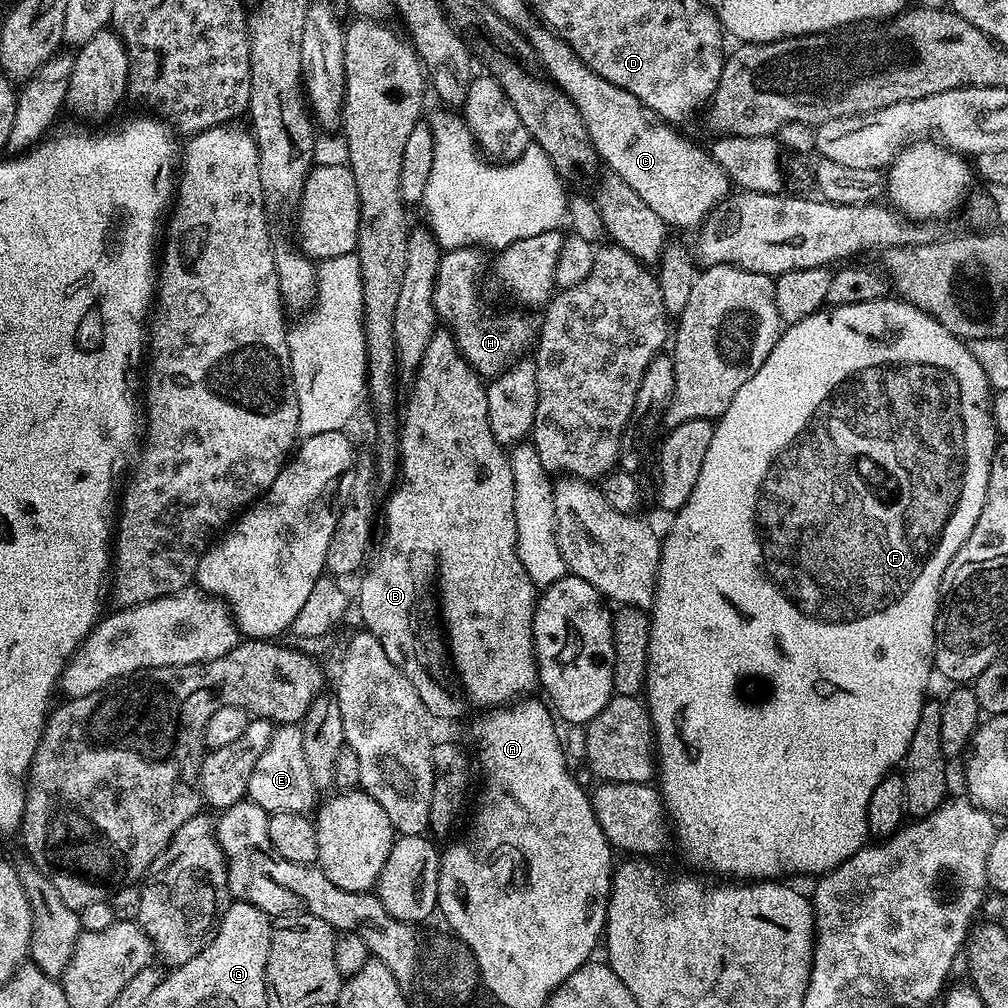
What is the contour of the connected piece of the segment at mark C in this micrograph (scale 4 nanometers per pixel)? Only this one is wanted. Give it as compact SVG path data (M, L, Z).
M535 22L526 30L527 43L532 43L532 48L536 51L536 56L540 59L540 64L545 68L547 79L555 84L561 92L564 92L572 99L582 122L586 122L586 130L590 134L592 144L596 147L596 155L608 167L607 171L611 175L622 178L622 182L628 185L642 197L642 202L662 218L669 229L693 228L699 229L704 221L709 219L729 199L730 181L728 176L714 162L711 151L699 148L692 140L687 140L684 136L679 136L677 129L663 120L650 106L638 102L634 94L628 90L622 90L620 86L614 86L612 82L606 82L594 70L587 68L575 54L572 53L570 45L557 36L551 28L543 23Z

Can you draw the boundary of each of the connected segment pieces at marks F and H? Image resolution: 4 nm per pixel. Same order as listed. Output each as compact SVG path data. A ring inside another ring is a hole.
M885 298L885 299L882 299L882 300L875 300L875 301L874 301L874 302L862 302L862 303L861 303L861 304L860 304L860 306L859 306L859 310L831 310L831 311L832 311L832 312L828 312L828 311L829 311L829 310L821 310L821 311L819 311L819 312L817 312L817 313L816 313L816 315L814 315L814 316L811 316L811 317L810 317L810 318L806 318L806 319L805 319L805 320L803 320L803 321L802 321L802 322L798 322L798 323L797 323L797 324L793 324L793 325L791 325L791 326L788 326L788 327L785 327L785 328L784 328L784 329L783 329L783 331L781 331L781 334L780 334L780 337L779 337L779 338L778 338L778 342L777 342L777 343L776 343L776 345L775 345L775 346L774 346L774 350L770 350L770 354L769 354L769 355L768 355L768 357L767 357L767 358L766 358L766 362L762 362L762 366L761 366L761 367L760 367L760 369L759 369L759 370L758 370L758 374L754 374L754 378L750 378L750 382L746 382L746 386L742 386L742 390L738 390L738 394L734 394L734 402L730 402L730 406L729 406L729 407L728 407L728 408L727 408L727 410L725 410L725 411L724 411L724 415L723 415L723 416L721 416L721 417L719 417L719 419L717 419L717 420L716 420L716 421L715 421L715 426L716 426L716 429L715 429L715 430L714 430L714 438L710 438L710 450L706 450L706 462L702 462L702 474L698 474L698 486L694 486L694 494L690 494L690 498L689 498L689 499L688 499L688 501L687 501L687 502L686 502L686 506L682 506L682 507L681 507L681 508L680 508L680 510L679 510L679 512L677 512L677 513L675 513L675 515L673 515L673 516L672 516L672 517L671 517L671 520L672 520L672 529L670 529L670 530L669 530L669 532L668 532L668 536L667 536L667 532L666 532L666 535L665 535L665 536L664 536L664 537L663 537L663 540L662 540L662 543L661 543L661 545L660 545L660 565L659 565L659 566L658 566L658 578L657 578L657 579L656 579L656 593L655 593L655 594L654 594L654 602L653 602L653 603L652 603L652 606L651 606L651 609L650 609L650 619L651 619L651 622L652 622L652 625L651 625L651 626L650 626L650 650L649 650L649 651L648 651L648 677L647 677L647 678L646 678L646 682L645 682L645 683L644 683L644 686L645 686L645 689L646 689L646 707L647 707L647 710L648 710L648 713L649 713L649 714L650 714L650 718L651 718L651 719L652 719L652 731L653 731L653 732L655 732L655 734L656 734L656 758L657 758L657 761L658 761L658 780L659 780L659 776L660 776L660 784L659 784L659 783L658 783L658 791L659 791L659 793L660 793L660 798L661 798L661 800L663 800L663 801L664 801L664 807L665 807L665 809L666 809L666 811L667 811L667 813L668 813L668 815L669 815L669 817L670 817L670 820L671 820L671 823L672 823L672 824L673 824L673 825L674 825L674 840L675 840L675 843L676 843L676 840L677 840L677 842L678 842L678 843L680 843L680 848L681 848L681 850L682 850L682 851L684 851L684 852L685 852L685 854L686 854L686 855L688 855L688 856L689 856L689 858L690 858L690 859L692 859L692 860L693 860L693 862L694 862L694 863L696 863L696 864L697 864L697 866L698 866L698 867L700 867L700 868L709 868L709 870L710 870L710 871L712 871L712 872L721 872L721 874L722 874L722 875L724 875L724 876L721 876L721 877L724 877L724 878L735 878L735 879L736 879L736 880L737 880L737 881L740 881L740 882L759 882L759 881L761 881L761 880L776 880L776 879L777 879L777 878L792 878L792 877L788 877L788 876L792 876L792 875L794 875L794 874L795 874L795 872L816 872L816 873L815 873L815 874L823 874L823 873L825 873L825 872L832 872L832 871L834 871L834 869L836 869L836 868L837 868L837 866L838 866L838 865L840 865L840 864L841 864L841 863L842 863L842 862L846 862L846 858L850 858L850 857L851 857L851 856L852 856L852 855L853 855L853 854L855 854L855 852L856 852L856 851L858 851L858 849L860 849L860 848L863 848L863 847L865 847L865 844L866 844L866 841L867 841L867 840L864 840L864 839L866 839L866 838L867 838L867 839L869 839L869 836L870 836L870 833L869 833L869 831L868 831L868 823L867 823L867 822L866 822L866 806L867 806L867 805L868 805L868 803L869 803L869 802L870 802L870 794L874 794L874 786L878 786L878 782L882 782L882 778L883 778L883 777L884 777L884 776L887 776L887 775L889 775L889 773L891 773L891 772L892 772L892 771L893 771L893 769L895 769L895 768L892 768L892 767L894 767L894 766L895 766L895 764L896 764L896 767L897 767L897 764L898 764L898 762L900 762L900 761L903 761L903 759L904 759L904 755L905 755L905 754L906 754L906 750L907 750L907 749L908 749L908 747L909 747L909 746L910 746L910 738L914 738L914 726L918 726L918 714L919 714L919 713L920 713L920 711L921 711L921 710L922 710L922 706L923 706L923 705L924 705L924 702L925 702L925 699L926 699L926 693L924 693L924 687L926 687L926 686L927 686L927 684L928 684L928 675L930 675L930 674L931 674L931 675L933 675L933 672L934 672L934 653L935 653L935 650L936 650L936 614L937 614L937 612L939 612L939 611L940 611L940 583L942 583L942 582L943 582L943 581L944 581L944 575L945 575L945 574L946 574L946 566L950 566L950 562L951 562L951 561L952 561L952 559L953 559L953 558L954 558L954 554L958 554L958 550L959 550L959 549L960 549L960 547L961 547L961 546L962 546L962 542L966 542L966 538L967 538L967 537L968 537L968 535L969 535L969 534L970 534L970 530L974 530L974 522L978 522L978 514L982 514L982 502L986 502L986 486L987 486L987 485L988 485L988 479L989 479L989 478L990 478L990 462L991 462L991 461L992 461L992 455L993 455L993 454L994 454L994 450L995 450L995 449L996 449L996 446L997 446L997 443L998 443L998 433L997 433L997 430L996 430L996 428L995 428L995 426L994 426L994 424L993 424L993 423L992 423L992 416L991 416L991 406L990 406L990 389L989 389L989 387L988 387L988 383L987 383L987 382L986 382L986 374L982 374L982 366L978 366L978 362L974 362L974 356L973 356L973 354L972 354L972 349L971 349L971 347L969 347L969 345L968 345L968 344L967 344L967 343L965 343L965 341L963 341L963 340L961 340L961 339L960 339L960 337L958 337L958 336L955 336L955 335L954 335L954 334L950 334L950 330L946 330L946 326L942 326L942 325L941 325L941 324L939 324L939 323L938 323L938 322L937 322L937 321L936 321L936 320L935 320L935 319L934 319L934 318L930 318L930 314L926 314L926 313L925 313L925 312L923 312L923 311L922 311L922 310L918 310L918 309L917 309L917 308L915 308L915 306L913 306L913 305L912 305L912 304L907 304L907 303L906 303L906 302L905 302L905 301L904 301L904 300L901 300L901 299L899 299L899 298ZM824 636L836 636L836 645L834 645L834 646L833 646L833 648L824 648Z
M479 247L450 248L441 255L440 265L436 271L436 285L434 286L434 306L436 315L442 321L443 327L456 338L456 345L460 348L465 360L484 378L495 378L511 368L521 359L524 351L533 347L538 332L520 312L504 312L501 316L484 316L484 308L480 305L480 279L484 276L484 256Z

